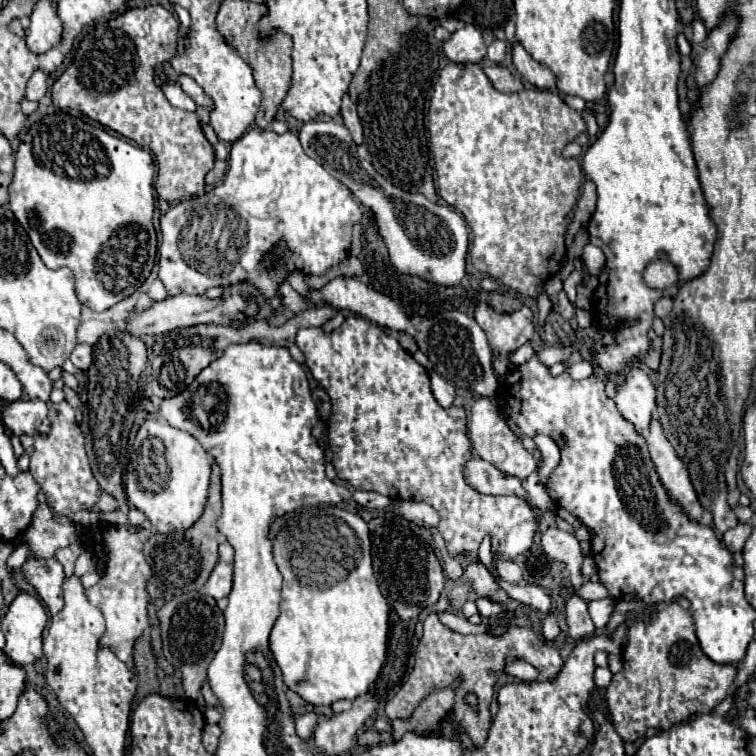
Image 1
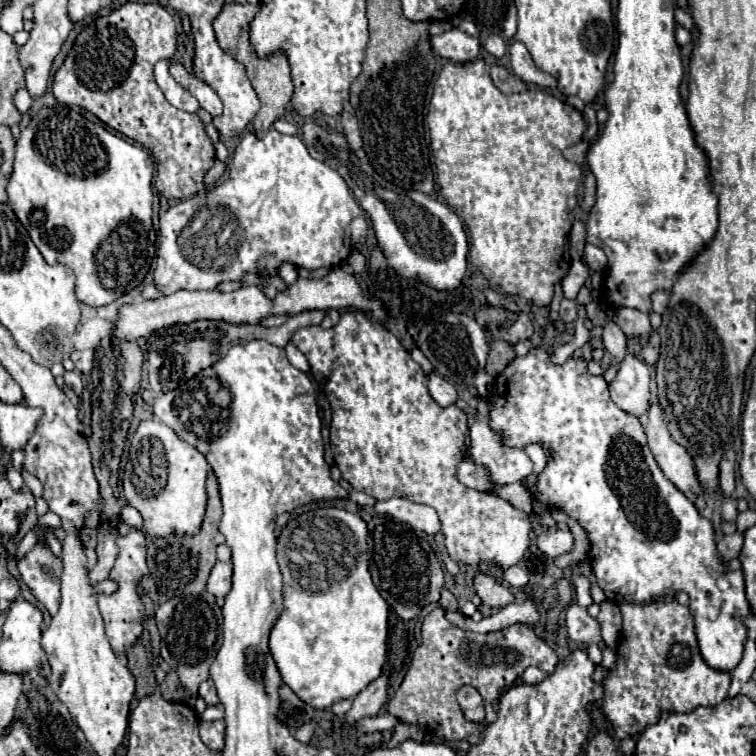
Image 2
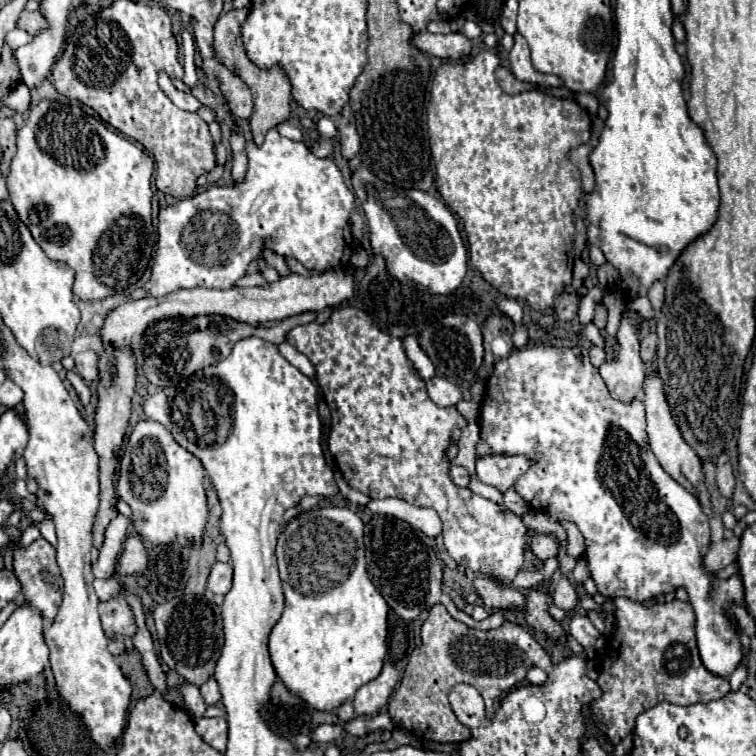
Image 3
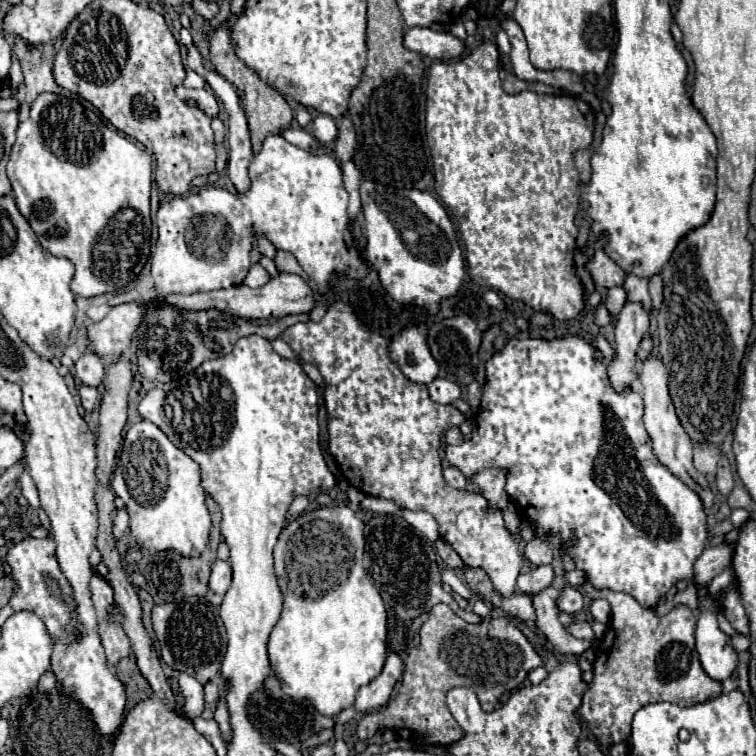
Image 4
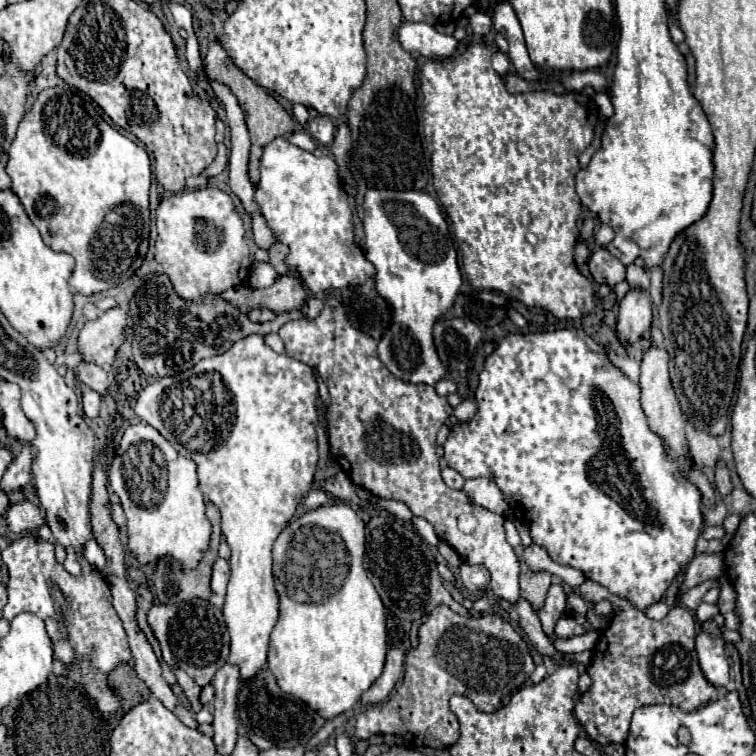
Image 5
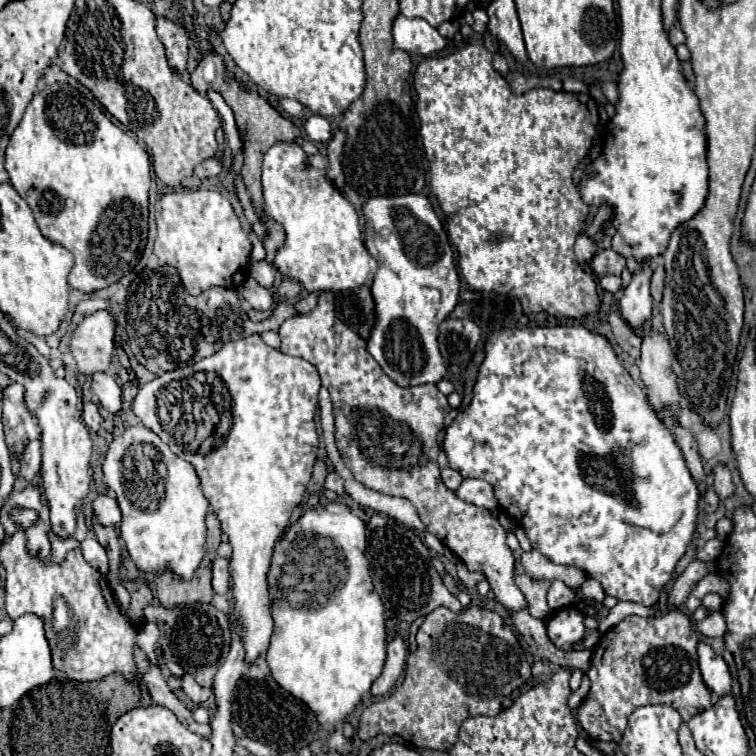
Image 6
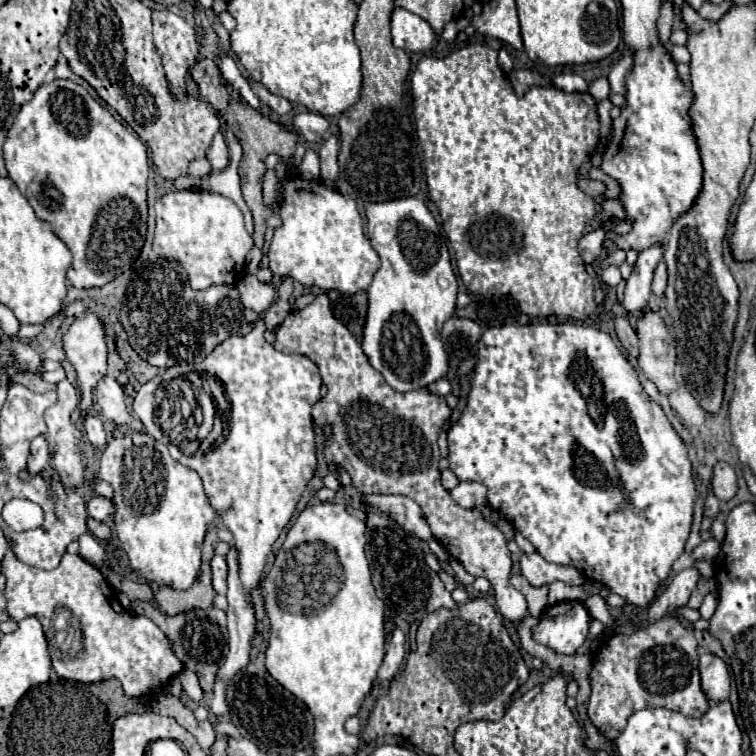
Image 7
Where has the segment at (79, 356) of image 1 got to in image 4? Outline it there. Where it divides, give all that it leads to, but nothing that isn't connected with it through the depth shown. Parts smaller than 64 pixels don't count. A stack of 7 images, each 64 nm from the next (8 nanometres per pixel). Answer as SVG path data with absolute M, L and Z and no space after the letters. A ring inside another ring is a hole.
M84 352L74 366L76 378L86 386L100 386L104 380L104 364L94 352Z

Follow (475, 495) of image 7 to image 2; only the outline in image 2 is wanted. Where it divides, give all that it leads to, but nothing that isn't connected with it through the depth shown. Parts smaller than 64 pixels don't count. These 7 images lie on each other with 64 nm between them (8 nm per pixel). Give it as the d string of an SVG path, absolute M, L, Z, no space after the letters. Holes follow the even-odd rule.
M480 398L478 404L476 404L476 416L470 422L470 442L472 442L470 454L472 454L472 460L476 464L484 464L492 472L492 480L496 480L496 484L500 484L500 486L516 482L516 480L524 480L532 472L532 460L528 458L528 454L522 448L510 448L508 444L504 444L502 434L496 432L490 426L488 412L490 412L488 398Z

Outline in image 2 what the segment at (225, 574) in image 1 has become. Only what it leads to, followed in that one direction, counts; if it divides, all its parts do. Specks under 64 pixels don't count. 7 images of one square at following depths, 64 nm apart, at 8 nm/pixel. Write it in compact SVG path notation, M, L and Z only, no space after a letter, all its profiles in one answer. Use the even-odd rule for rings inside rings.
M218 562L212 568L212 574L208 578L206 590L214 596L226 596L232 588L232 564L226 562Z

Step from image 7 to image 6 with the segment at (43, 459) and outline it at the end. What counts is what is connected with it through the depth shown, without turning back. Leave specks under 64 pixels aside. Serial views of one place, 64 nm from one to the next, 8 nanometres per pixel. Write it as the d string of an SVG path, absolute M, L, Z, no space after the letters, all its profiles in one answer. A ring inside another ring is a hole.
M34 440L26 446L26 450L20 456L20 478L24 478L26 482L32 482L34 478L38 478L40 472L40 440Z

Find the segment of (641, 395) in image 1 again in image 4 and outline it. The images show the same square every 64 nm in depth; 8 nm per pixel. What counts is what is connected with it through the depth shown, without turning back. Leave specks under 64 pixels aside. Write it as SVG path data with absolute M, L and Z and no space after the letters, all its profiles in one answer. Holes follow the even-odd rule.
M626 304L616 322L616 354L606 364L606 374L616 392L622 392L638 380L636 350L648 330L648 314L640 304Z

